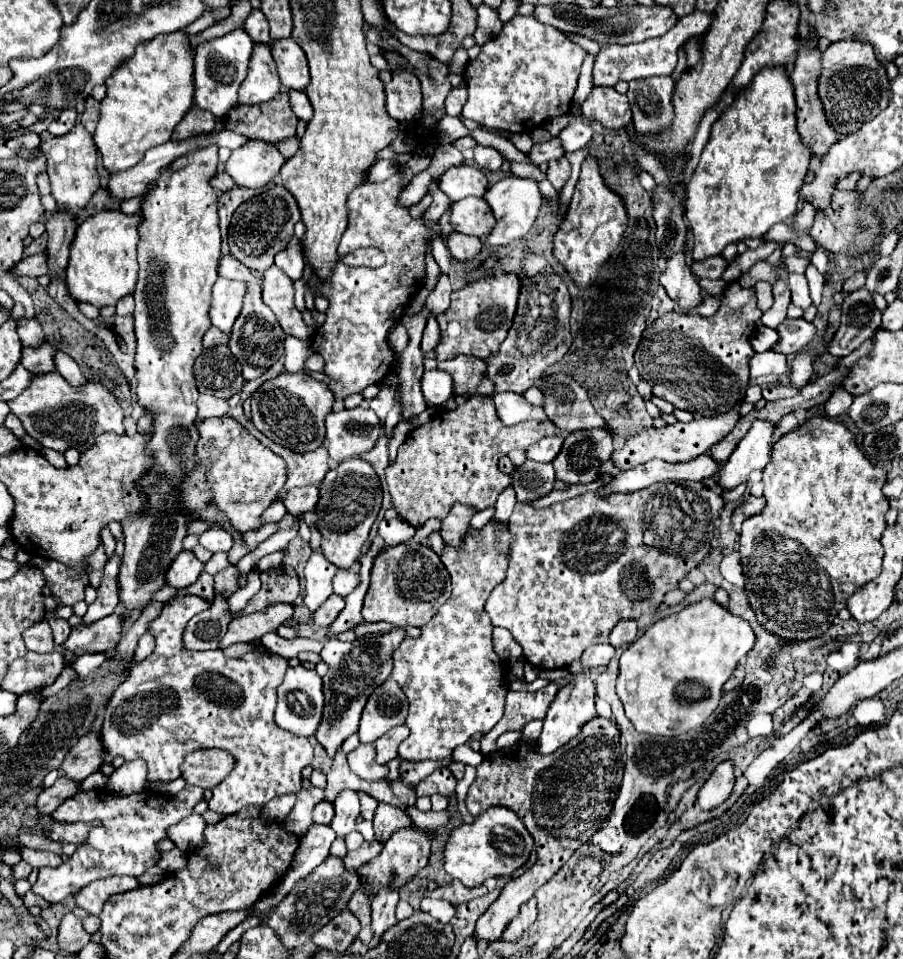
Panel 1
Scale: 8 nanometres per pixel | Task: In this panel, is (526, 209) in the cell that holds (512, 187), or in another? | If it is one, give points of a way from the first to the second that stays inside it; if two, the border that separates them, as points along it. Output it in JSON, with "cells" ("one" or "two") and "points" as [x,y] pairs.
{"cells":"one","points":[[517,200]]}

